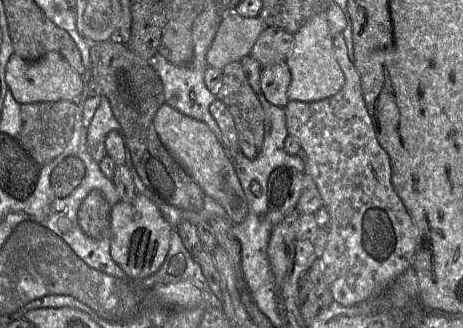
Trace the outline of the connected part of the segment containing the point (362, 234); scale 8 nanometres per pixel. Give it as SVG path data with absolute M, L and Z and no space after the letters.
M342 34L333 37L334 55L344 75L343 88L334 96L315 101L289 101L284 108L288 135L294 137L307 154L305 171L314 180L324 206L330 214L327 241L320 256L324 278L334 302L345 307L383 293L409 267L415 254L417 230L391 182L391 165L387 153L379 145L368 114L359 73L348 57Z

